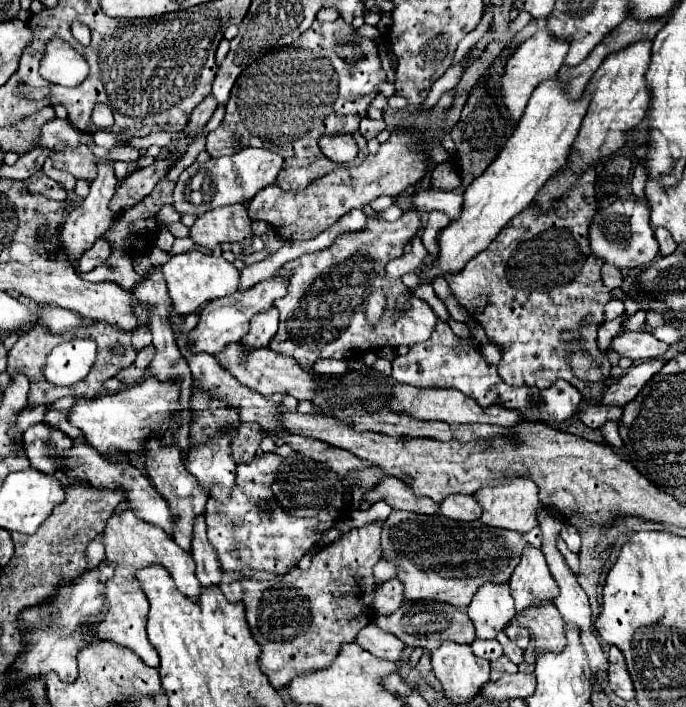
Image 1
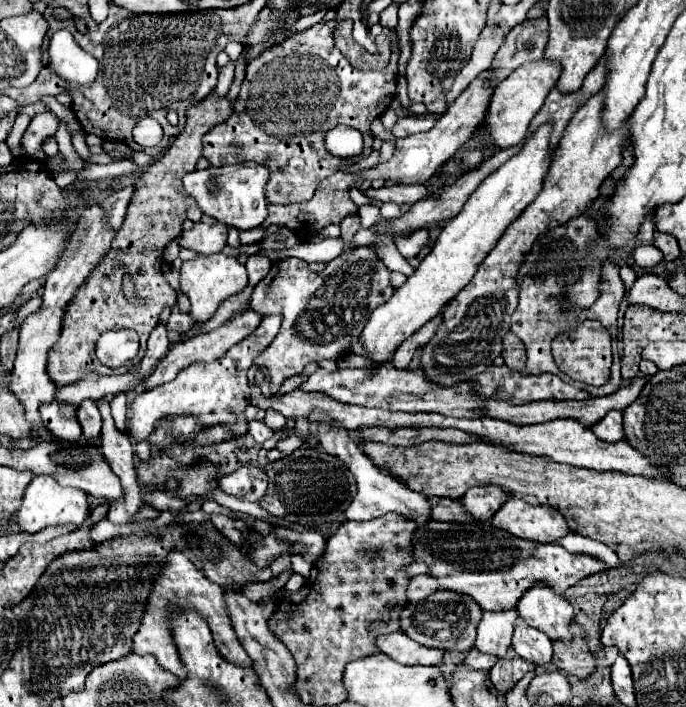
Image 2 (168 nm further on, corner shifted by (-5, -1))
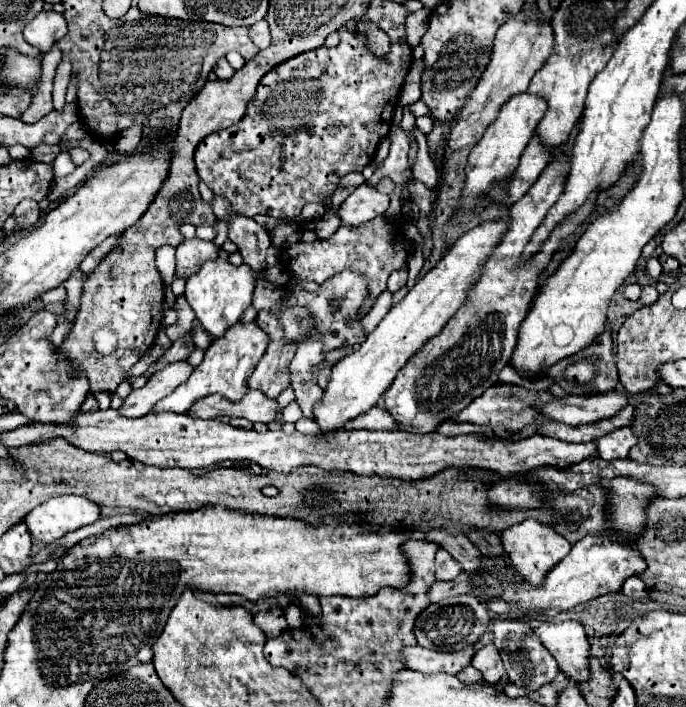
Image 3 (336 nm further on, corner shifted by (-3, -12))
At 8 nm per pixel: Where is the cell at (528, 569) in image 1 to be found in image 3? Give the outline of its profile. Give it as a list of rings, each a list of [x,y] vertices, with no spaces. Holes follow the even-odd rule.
[[[535,622],[533,634],[553,654],[559,670],[575,682],[589,680],[589,640],[579,622]]]

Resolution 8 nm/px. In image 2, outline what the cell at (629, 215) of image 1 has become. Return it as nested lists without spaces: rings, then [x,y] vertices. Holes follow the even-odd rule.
[[[639,245],[633,249],[635,265],[641,269],[653,269],[663,261],[663,253],[655,245]]]

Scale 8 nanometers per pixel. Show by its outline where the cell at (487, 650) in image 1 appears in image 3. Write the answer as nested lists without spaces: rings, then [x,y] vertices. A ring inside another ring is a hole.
[[[469,666],[469,668],[463,668],[463,670],[457,674],[457,678],[459,678],[463,684],[477,684],[477,682],[481,682],[481,672],[477,672],[473,666]]]

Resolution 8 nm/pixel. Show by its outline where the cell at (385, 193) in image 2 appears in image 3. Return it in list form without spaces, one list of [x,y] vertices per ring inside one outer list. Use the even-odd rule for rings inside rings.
[[[361,184],[349,194],[349,198],[343,202],[337,214],[345,226],[359,226],[373,220],[375,216],[385,214],[387,208],[389,208],[387,194],[381,194],[377,188],[369,184]]]

